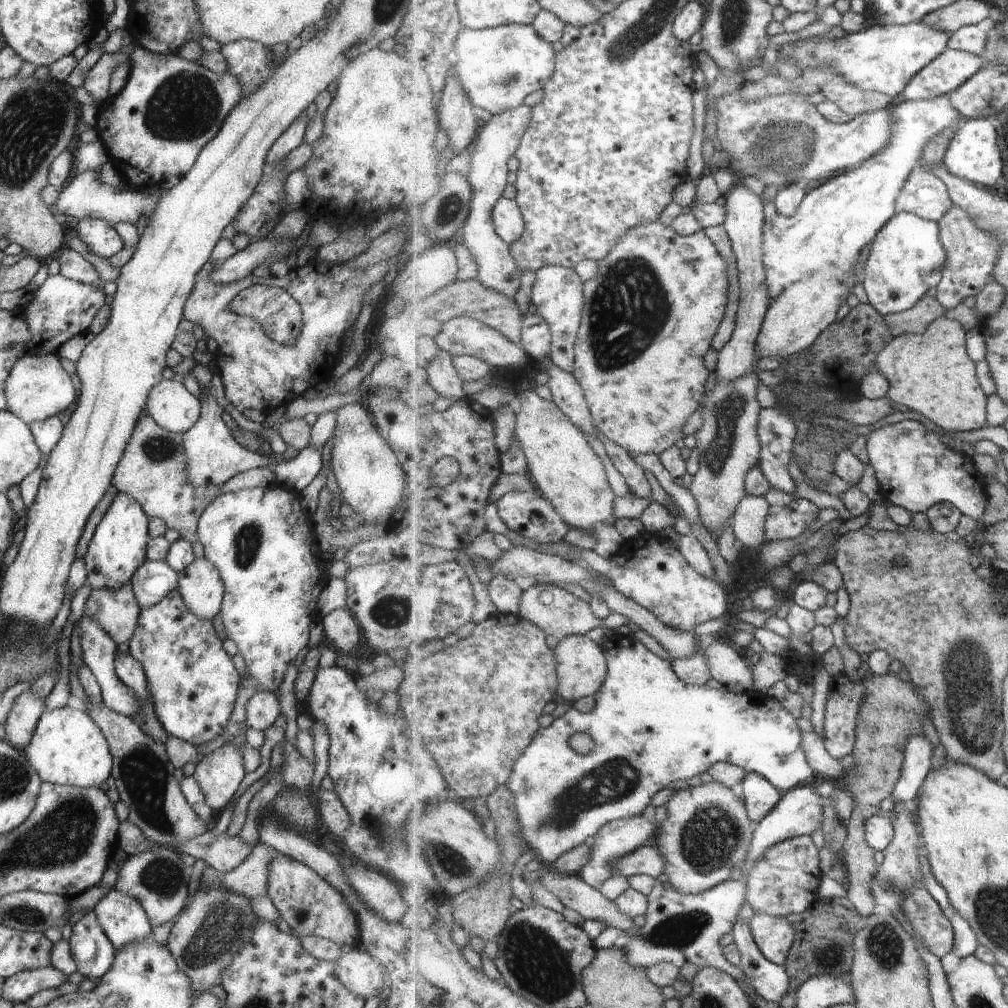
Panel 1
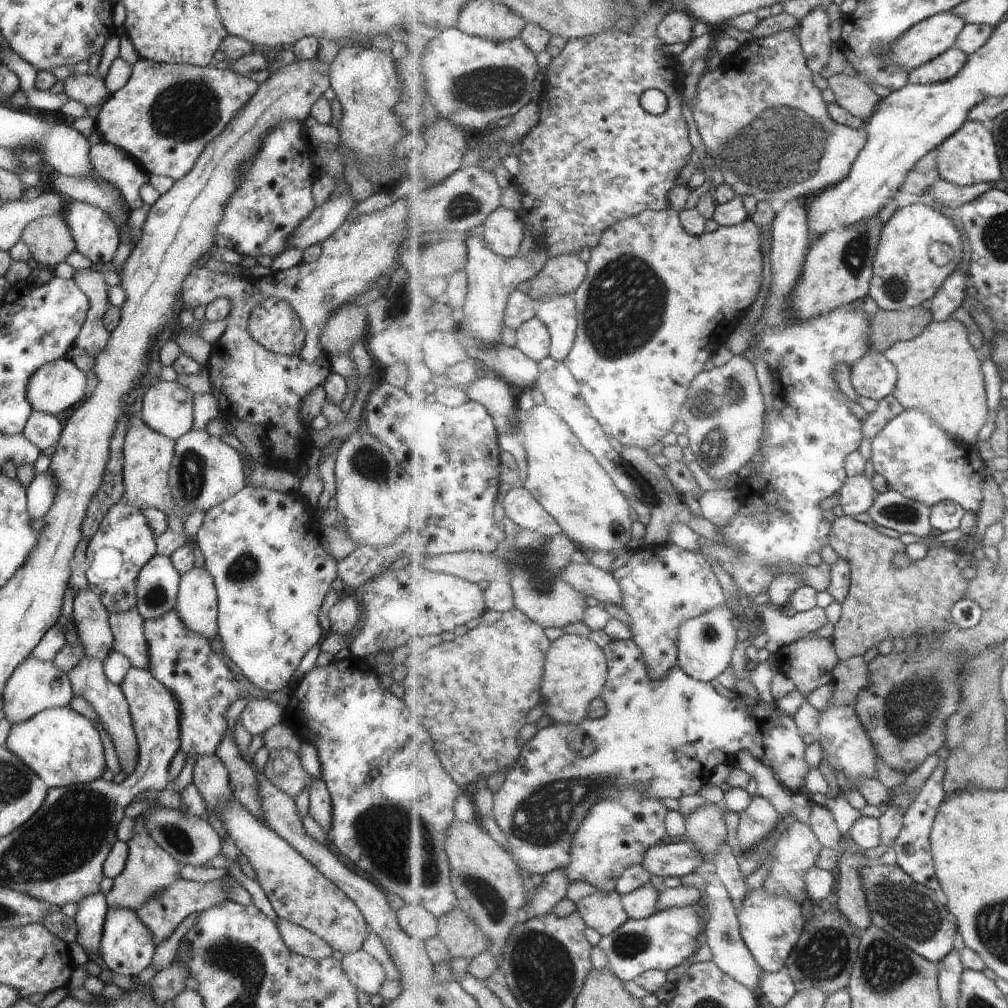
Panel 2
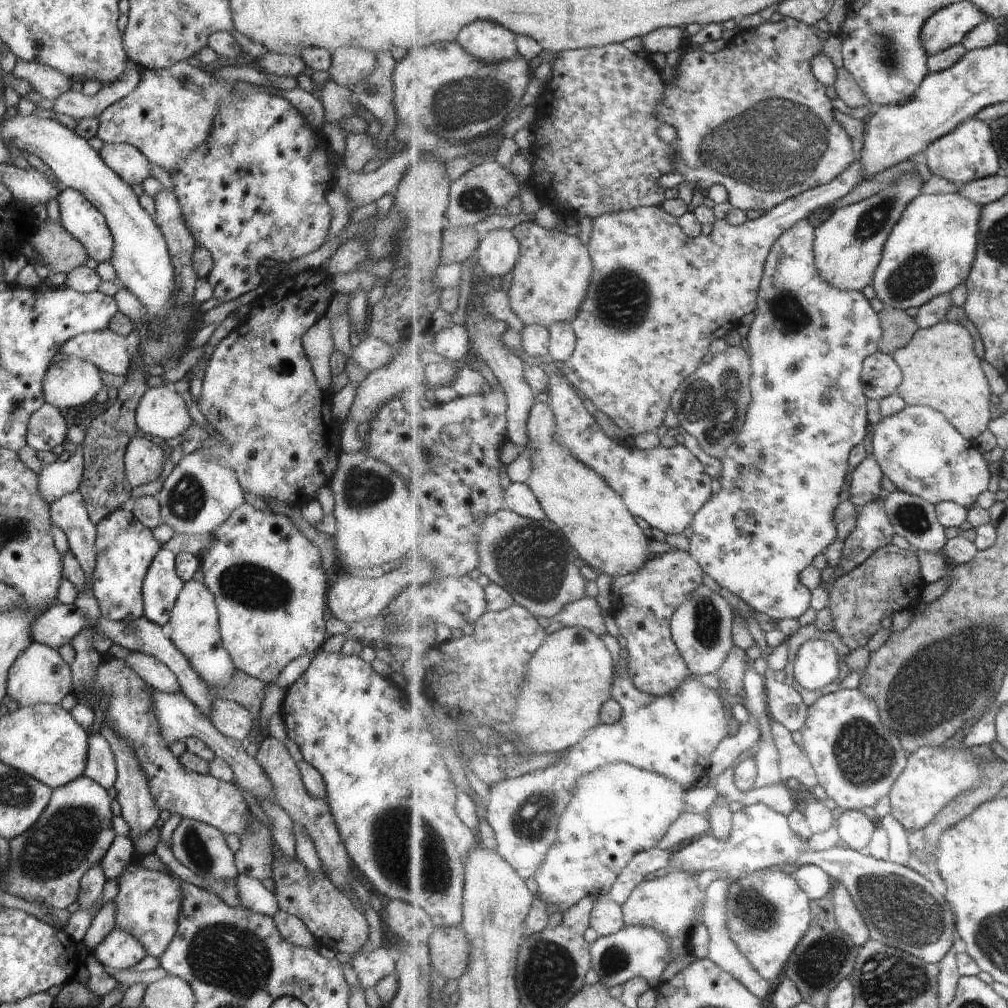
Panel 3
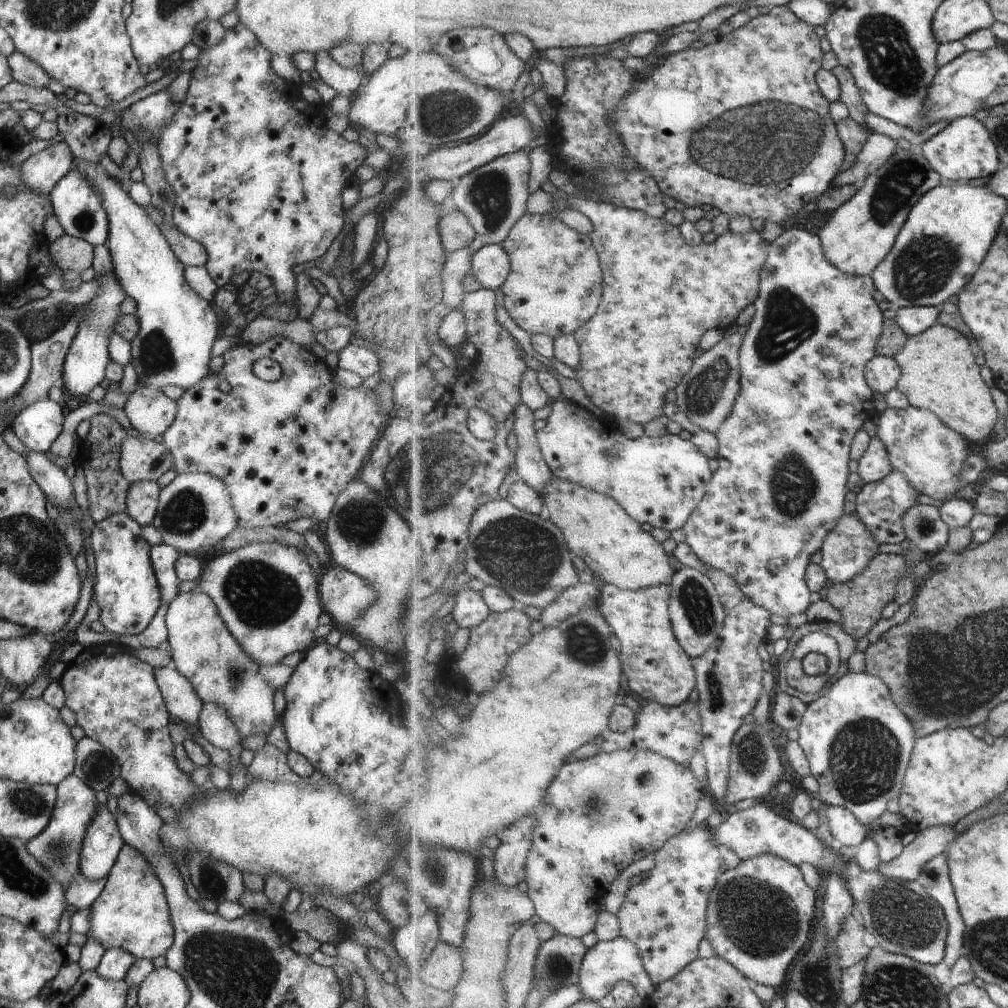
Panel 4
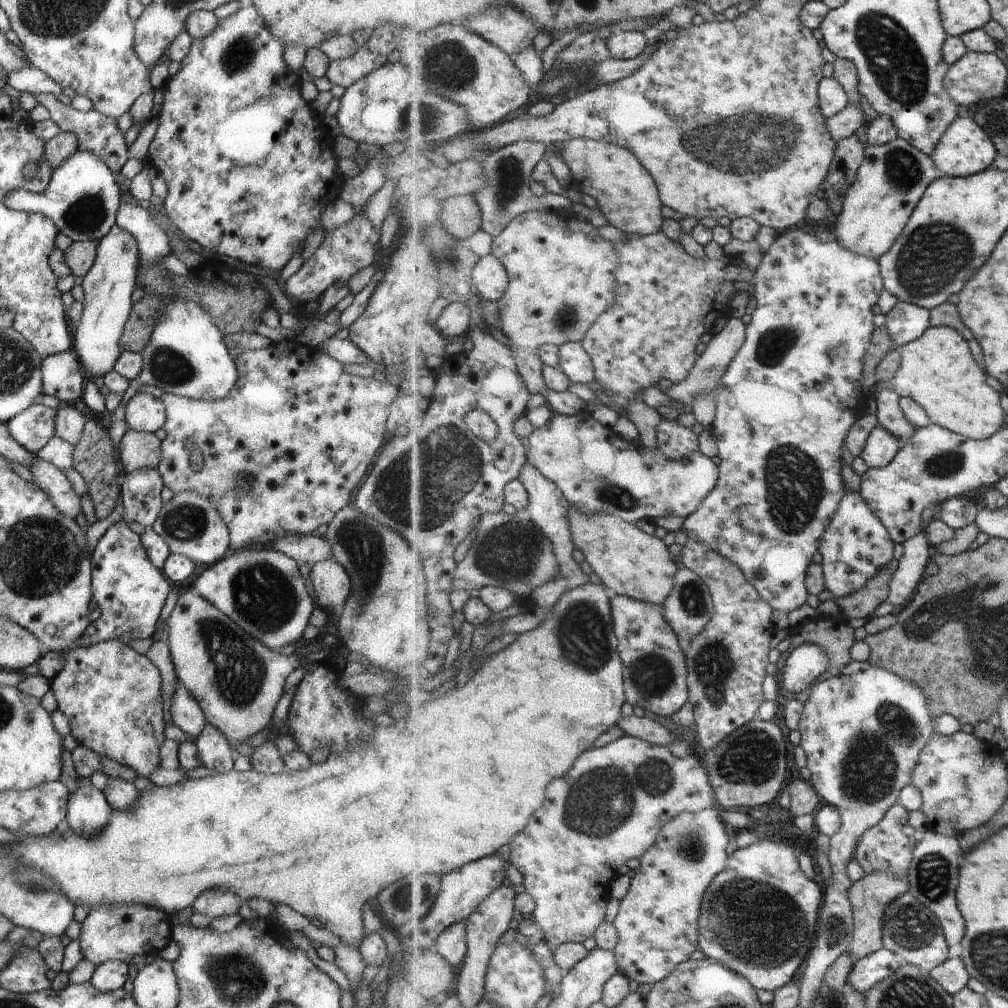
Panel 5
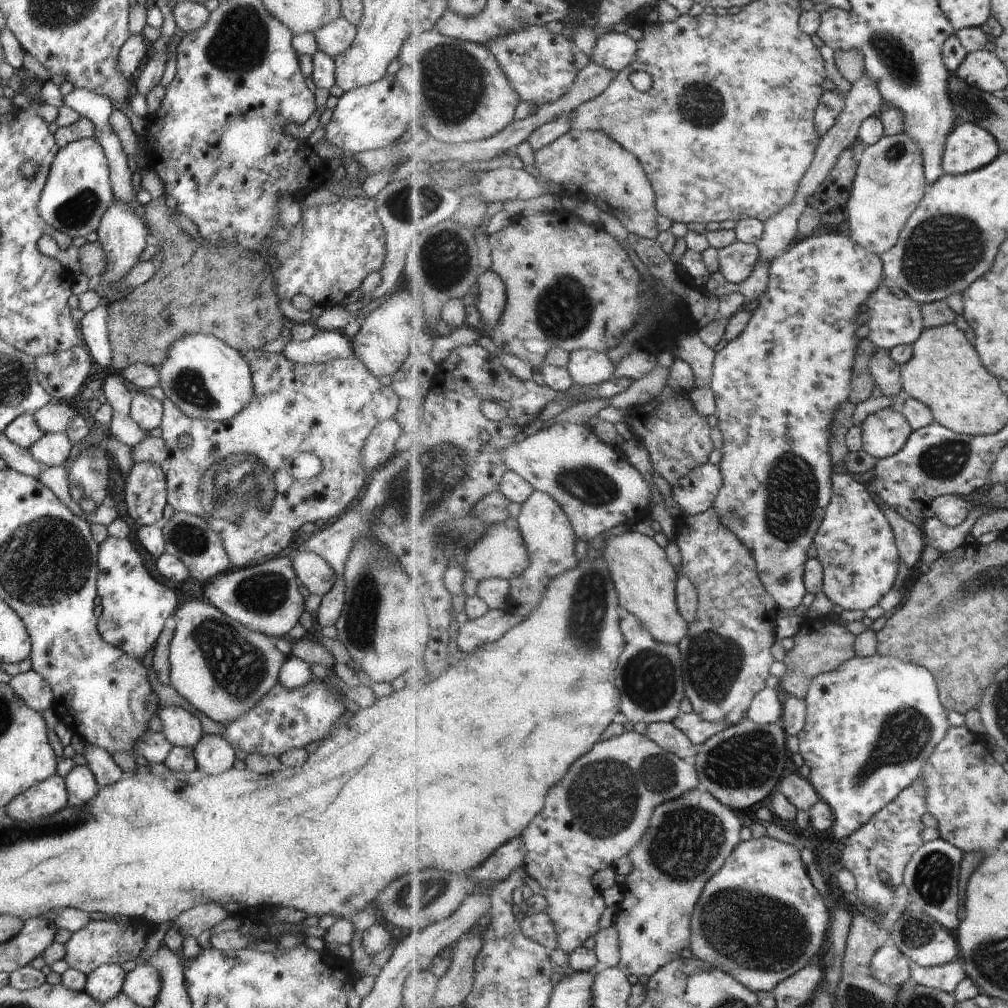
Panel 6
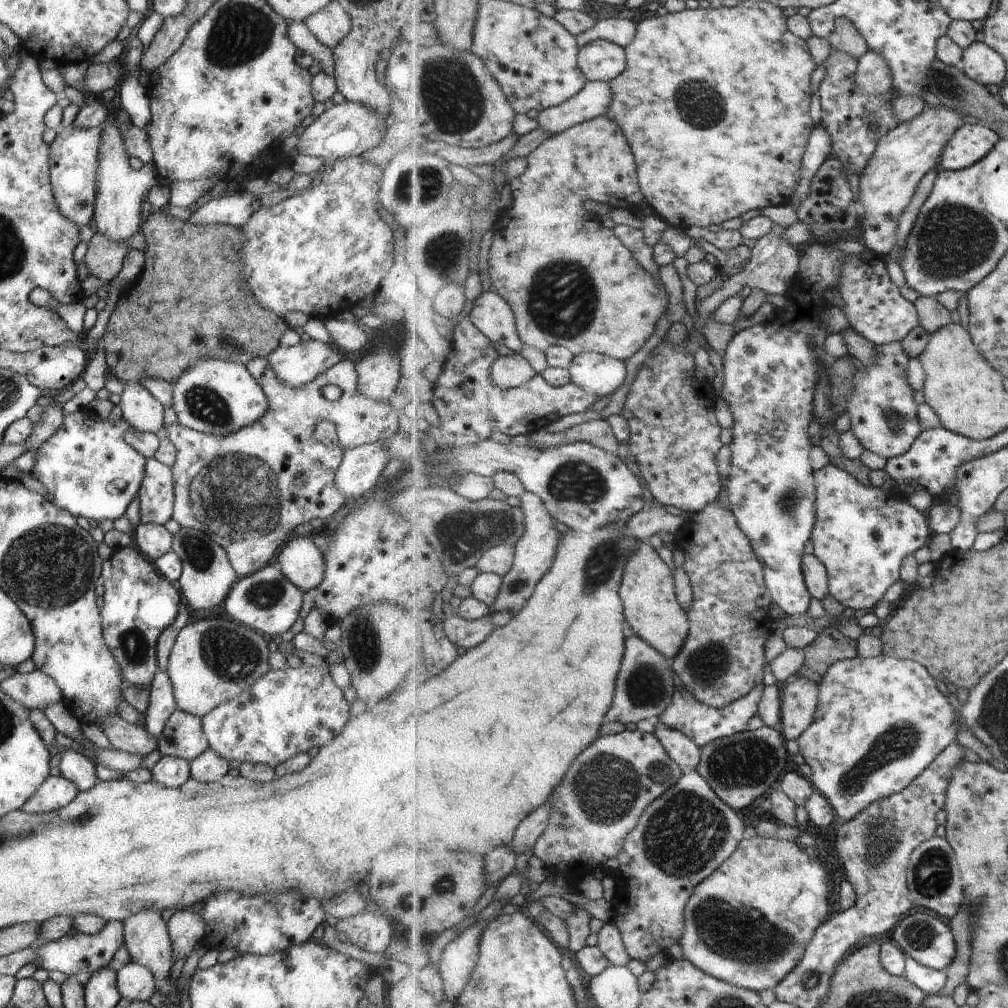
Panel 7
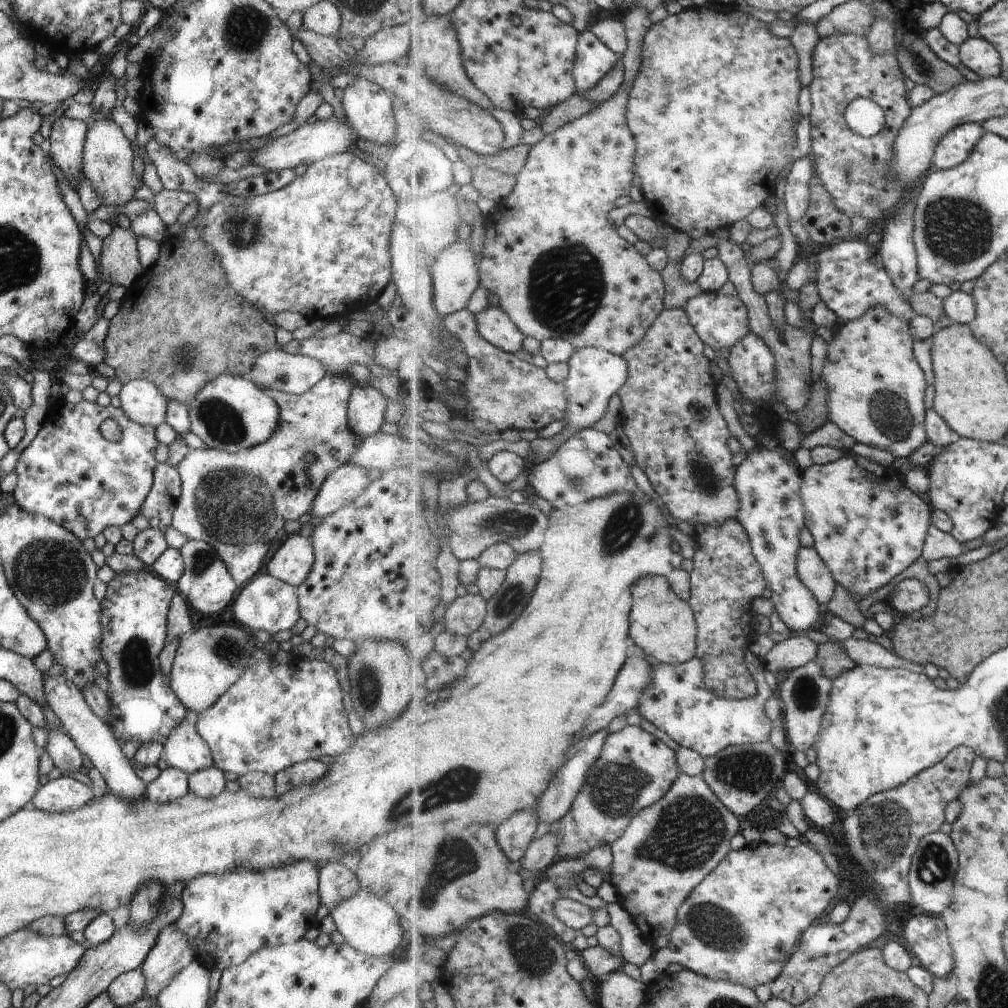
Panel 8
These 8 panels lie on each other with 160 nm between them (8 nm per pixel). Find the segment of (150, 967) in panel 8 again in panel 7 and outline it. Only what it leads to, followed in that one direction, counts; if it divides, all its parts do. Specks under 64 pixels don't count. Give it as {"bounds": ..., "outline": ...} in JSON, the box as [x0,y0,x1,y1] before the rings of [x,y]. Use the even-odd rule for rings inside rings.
{"bounds":[166,908,205,963],"outline":[[[197,908],[175,911],[166,923],[172,950],[172,963],[177,958],[188,956],[192,948],[201,940],[205,932],[205,921]]]}

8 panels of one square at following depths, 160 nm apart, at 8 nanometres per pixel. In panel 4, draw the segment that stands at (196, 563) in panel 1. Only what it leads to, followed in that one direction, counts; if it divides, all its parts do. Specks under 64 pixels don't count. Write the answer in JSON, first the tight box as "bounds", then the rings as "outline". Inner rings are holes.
{"bounds":[164,588,279,795],"outline":[[[197,588],[179,592],[167,605],[164,616],[165,641],[170,650],[171,663],[189,681],[203,703],[213,703],[226,710],[240,734],[238,742],[227,750],[235,764],[234,770],[227,771],[230,778],[228,788],[234,795],[239,794],[247,786],[248,779],[245,767],[238,760],[242,750],[239,741],[249,734],[267,735],[273,728],[279,718],[273,707],[273,688],[260,678],[258,664],[245,654],[236,639],[229,634],[216,606],[206,594]]]}

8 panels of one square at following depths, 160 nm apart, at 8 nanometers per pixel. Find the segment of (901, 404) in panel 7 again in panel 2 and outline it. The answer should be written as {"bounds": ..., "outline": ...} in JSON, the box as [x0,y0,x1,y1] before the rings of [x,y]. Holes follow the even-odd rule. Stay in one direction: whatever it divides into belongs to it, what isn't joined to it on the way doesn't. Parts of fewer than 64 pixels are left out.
{"bounds":[839,476,878,515],"outline":[[[867,476],[848,477],[839,492],[839,504],[845,515],[866,513],[876,501],[875,494],[878,492]]]}

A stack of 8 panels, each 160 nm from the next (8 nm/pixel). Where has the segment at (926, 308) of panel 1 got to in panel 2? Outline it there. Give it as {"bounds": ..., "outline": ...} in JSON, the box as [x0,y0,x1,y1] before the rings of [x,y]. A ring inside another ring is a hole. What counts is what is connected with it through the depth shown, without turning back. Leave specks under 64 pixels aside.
{"bounds":[871,306,933,354],"outline":[[[923,306],[904,311],[880,309],[871,318],[872,348],[884,354],[896,342],[908,341],[923,334],[933,321],[933,313]]]}

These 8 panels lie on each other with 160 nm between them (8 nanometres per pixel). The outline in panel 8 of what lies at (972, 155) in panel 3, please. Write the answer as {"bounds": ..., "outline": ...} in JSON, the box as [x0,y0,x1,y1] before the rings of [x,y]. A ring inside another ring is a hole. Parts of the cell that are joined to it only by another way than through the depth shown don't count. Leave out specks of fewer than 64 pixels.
{"bounds":[932,123,985,169],"outline":[[[967,123],[957,127],[936,146],[932,164],[938,169],[954,169],[973,154],[985,135],[982,123]]]}

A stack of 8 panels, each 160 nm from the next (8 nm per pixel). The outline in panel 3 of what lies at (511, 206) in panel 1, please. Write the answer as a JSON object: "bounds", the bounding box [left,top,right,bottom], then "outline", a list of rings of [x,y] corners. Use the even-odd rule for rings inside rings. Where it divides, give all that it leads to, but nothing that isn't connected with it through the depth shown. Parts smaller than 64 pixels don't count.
{"bounds":[477,229,520,280],"outline":[[[493,229],[482,235],[477,250],[478,264],[489,276],[500,280],[520,260],[520,242],[512,229]]]}

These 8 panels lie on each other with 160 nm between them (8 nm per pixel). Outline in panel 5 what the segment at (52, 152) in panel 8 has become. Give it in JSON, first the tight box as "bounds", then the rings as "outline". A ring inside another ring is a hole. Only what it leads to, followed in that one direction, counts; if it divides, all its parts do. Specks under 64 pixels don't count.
{"bounds":[3,150,120,242],"outline":[[[76,150],[52,170],[47,186],[39,194],[27,194],[23,189],[15,189],[4,196],[3,204],[16,211],[44,214],[57,227],[58,232],[71,238],[72,241],[97,242],[113,225],[117,224],[116,212],[120,207],[120,189],[114,179],[114,174],[100,158],[95,157],[89,151]]]}

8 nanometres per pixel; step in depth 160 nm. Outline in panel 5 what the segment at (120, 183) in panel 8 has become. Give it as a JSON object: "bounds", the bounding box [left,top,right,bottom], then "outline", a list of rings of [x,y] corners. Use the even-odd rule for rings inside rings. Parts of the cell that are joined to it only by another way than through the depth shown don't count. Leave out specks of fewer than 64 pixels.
{"bounds":[72,224,138,377],"outline":[[[117,224],[113,225],[105,236],[102,236],[96,245],[96,255],[89,270],[82,276],[82,313],[80,319],[75,322],[75,332],[72,335],[72,346],[77,360],[81,363],[84,372],[88,376],[98,377],[107,374],[114,368],[115,361],[119,356],[119,337],[122,333],[125,321],[131,310],[131,292],[136,288],[136,268],[138,264],[137,243],[132,234],[123,230]]]}

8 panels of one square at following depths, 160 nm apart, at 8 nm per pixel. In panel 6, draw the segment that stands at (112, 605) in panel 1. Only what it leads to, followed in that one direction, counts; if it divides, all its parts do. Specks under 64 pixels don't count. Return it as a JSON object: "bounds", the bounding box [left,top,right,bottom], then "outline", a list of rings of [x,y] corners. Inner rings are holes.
{"bounds":[158,706,201,748],"outline":[[[166,706],[158,712],[163,725],[161,734],[172,746],[193,748],[201,738],[201,723],[194,715],[178,706]]]}

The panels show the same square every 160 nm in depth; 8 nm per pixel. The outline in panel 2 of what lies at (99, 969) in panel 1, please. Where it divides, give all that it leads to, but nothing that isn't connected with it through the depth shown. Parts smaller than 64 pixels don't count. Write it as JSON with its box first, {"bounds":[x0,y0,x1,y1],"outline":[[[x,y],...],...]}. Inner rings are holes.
{"bounds":[73,890,108,958],"outline":[[[101,890],[91,893],[76,901],[76,904],[77,911],[73,917],[76,924],[75,942],[86,955],[101,958],[100,940],[104,916],[108,909],[104,893]]]}

